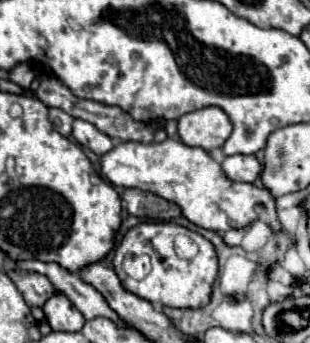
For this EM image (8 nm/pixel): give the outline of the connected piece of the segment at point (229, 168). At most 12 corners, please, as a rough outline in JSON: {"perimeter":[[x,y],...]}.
{"perimeter":[[232,155],[222,163],[226,177],[254,183],[262,165],[254,155]]}

